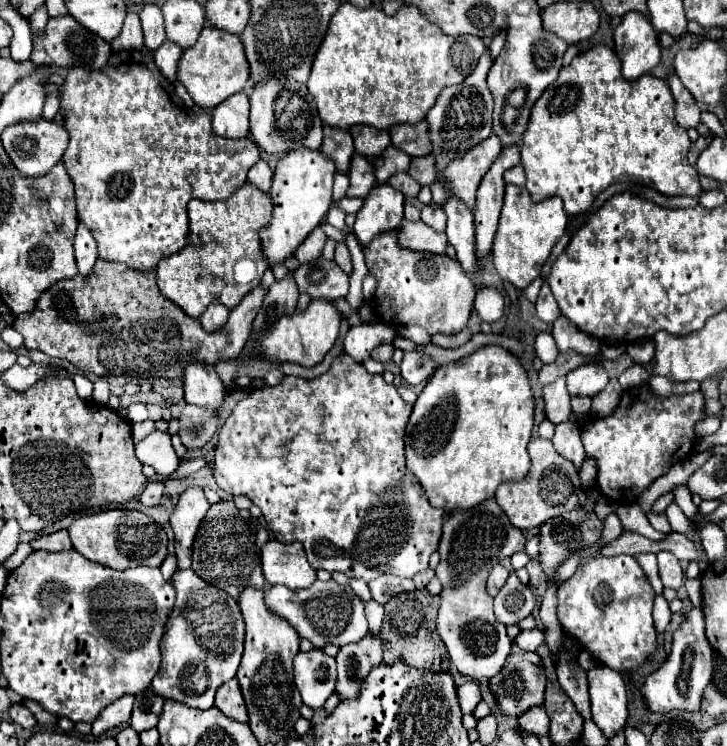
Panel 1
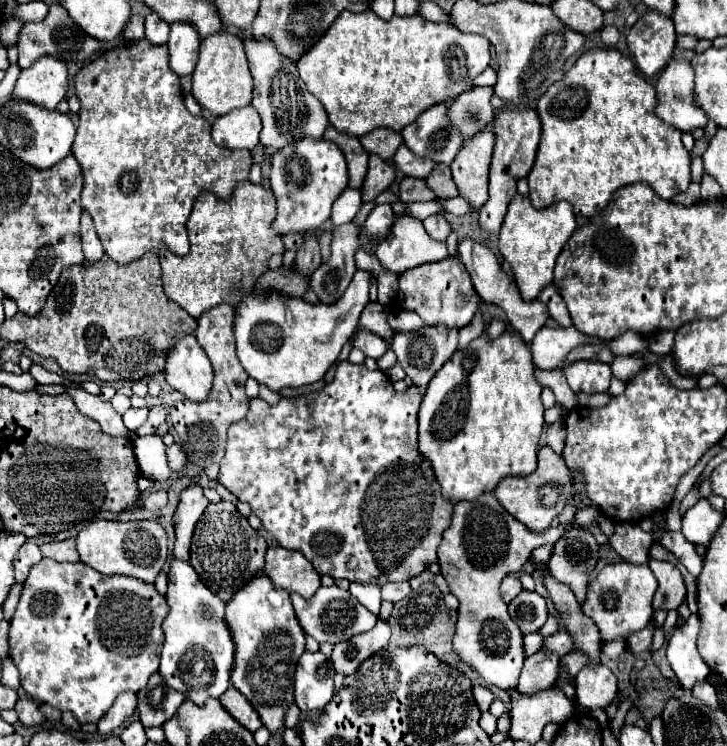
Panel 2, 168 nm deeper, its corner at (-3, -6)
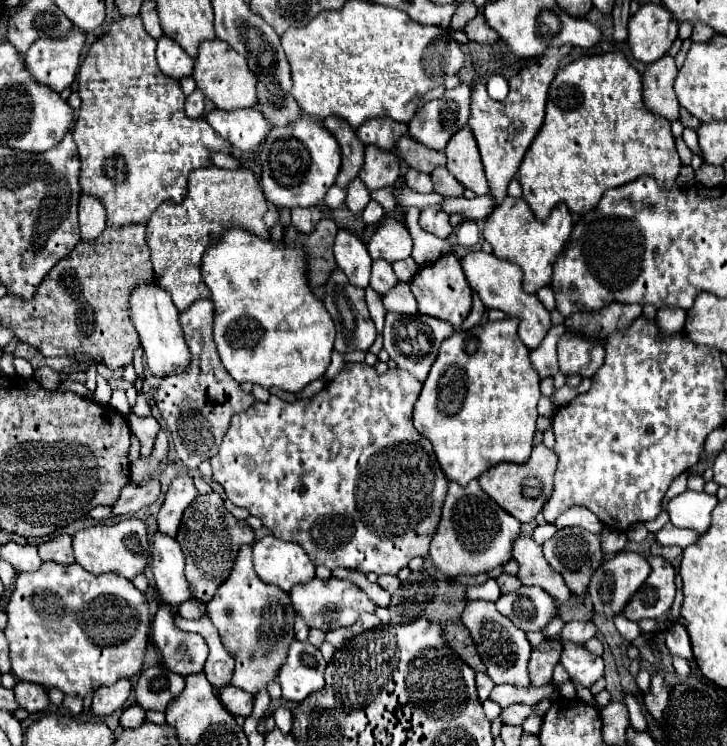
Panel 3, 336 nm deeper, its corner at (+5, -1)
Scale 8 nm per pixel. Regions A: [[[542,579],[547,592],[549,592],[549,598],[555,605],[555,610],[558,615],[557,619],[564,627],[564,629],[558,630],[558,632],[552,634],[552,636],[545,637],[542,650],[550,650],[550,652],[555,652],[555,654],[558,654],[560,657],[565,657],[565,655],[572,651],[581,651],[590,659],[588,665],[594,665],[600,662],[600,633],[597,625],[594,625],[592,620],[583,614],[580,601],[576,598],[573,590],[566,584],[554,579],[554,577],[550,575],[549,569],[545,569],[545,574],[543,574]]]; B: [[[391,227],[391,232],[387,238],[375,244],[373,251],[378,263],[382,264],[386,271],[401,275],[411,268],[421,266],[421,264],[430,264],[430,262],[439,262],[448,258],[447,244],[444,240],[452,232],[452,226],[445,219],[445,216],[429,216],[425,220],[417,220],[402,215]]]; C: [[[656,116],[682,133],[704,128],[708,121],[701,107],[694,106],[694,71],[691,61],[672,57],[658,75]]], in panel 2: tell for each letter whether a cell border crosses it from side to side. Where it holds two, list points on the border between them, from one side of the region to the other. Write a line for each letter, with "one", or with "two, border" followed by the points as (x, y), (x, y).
A: two, border (564, 629), (575, 641), (573, 645), (574, 650)
B: two, border (422, 220), (424, 231), (434, 239), (443, 242)
C: one

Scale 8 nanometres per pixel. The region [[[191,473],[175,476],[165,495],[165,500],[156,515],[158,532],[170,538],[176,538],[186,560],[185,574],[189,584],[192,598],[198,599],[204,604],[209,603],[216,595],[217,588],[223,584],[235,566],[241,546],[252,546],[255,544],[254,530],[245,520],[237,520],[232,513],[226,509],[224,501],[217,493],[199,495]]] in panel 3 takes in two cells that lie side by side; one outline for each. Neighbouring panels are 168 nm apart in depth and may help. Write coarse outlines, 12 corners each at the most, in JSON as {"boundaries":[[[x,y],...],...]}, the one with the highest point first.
{"boundaries":[[[191,473],[175,476],[156,515],[158,532],[176,538],[199,496]],[[217,493],[183,513],[176,540],[192,598],[204,604],[254,530]]]}

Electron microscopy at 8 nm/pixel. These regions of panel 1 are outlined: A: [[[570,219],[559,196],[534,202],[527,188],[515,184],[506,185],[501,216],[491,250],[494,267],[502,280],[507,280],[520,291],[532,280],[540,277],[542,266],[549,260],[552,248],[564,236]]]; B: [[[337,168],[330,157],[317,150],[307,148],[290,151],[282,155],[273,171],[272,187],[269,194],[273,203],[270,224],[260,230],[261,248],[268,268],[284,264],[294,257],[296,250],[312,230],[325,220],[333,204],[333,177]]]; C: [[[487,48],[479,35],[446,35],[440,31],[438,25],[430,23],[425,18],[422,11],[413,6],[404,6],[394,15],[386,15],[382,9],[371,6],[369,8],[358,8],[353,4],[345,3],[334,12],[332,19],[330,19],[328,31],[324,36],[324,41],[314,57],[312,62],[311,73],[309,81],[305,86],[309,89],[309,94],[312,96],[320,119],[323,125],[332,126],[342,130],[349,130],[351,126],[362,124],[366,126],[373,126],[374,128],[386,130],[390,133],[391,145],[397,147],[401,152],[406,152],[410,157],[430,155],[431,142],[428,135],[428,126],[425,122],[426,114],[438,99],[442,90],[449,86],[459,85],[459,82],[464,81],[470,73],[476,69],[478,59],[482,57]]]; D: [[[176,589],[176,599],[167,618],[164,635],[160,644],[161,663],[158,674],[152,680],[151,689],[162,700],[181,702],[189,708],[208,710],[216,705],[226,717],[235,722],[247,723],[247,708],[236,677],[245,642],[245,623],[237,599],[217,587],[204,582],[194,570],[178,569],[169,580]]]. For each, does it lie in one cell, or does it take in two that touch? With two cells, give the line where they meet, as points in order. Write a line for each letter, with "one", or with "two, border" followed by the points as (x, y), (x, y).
A: one
B: one
C: two, border (424, 120), (413, 124), (400, 123), (388, 129)
D: two, border (235, 677), (226, 681), (215, 692), (215, 704)

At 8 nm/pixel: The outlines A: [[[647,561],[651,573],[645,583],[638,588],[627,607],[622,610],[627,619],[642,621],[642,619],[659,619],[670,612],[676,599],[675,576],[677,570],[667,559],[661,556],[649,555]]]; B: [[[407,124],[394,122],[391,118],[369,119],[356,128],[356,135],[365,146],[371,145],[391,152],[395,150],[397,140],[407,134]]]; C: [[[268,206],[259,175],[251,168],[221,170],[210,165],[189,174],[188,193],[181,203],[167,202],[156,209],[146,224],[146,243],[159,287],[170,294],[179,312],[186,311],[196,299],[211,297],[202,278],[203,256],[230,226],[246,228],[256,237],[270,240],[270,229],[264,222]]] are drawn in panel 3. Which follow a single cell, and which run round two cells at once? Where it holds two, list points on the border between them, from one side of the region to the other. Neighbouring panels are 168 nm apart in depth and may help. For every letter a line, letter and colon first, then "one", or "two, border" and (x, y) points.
A: one
B: one
C: one

